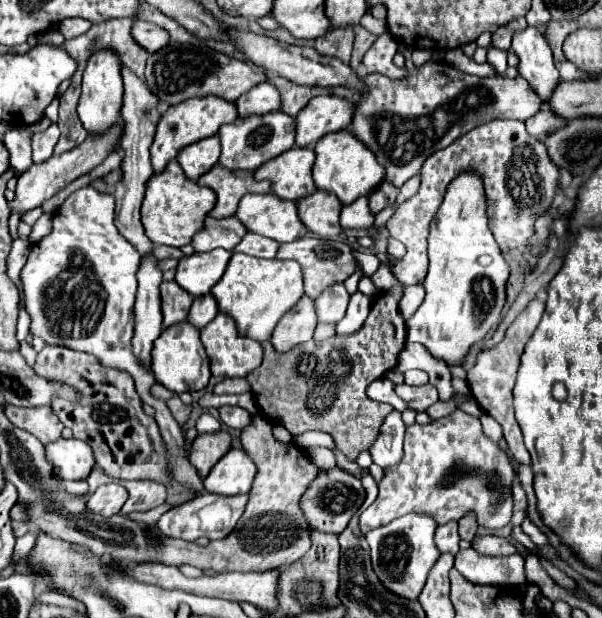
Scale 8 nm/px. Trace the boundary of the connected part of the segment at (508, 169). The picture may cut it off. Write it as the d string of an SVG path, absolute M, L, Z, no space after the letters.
M491 120L459 136L449 148L431 154L421 168L421 188L415 196L395 208L395 214L387 222L387 230L393 238L407 246L407 254L395 260L393 274L405 286L421 282L427 274L427 236L429 222L437 212L447 184L463 170L475 170L483 176L487 192L489 228L501 250L521 248L533 234L535 218L545 212L559 186L559 168L549 160L545 144L525 130L519 120Z

